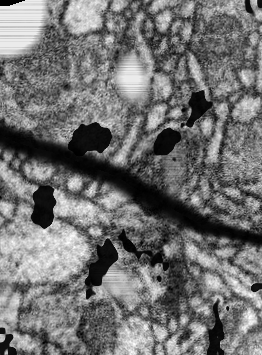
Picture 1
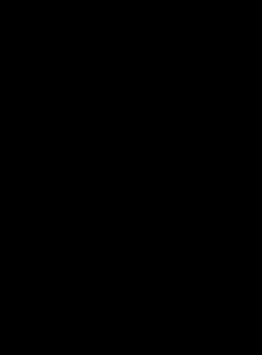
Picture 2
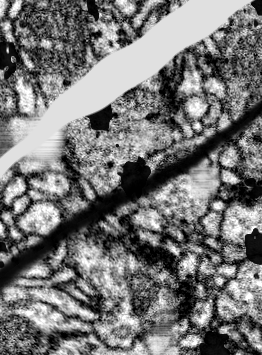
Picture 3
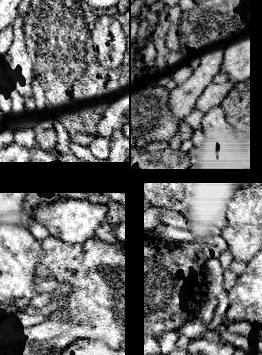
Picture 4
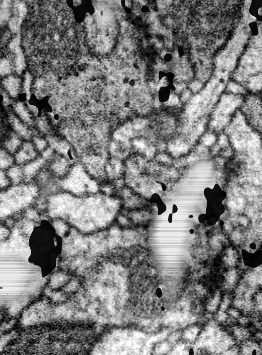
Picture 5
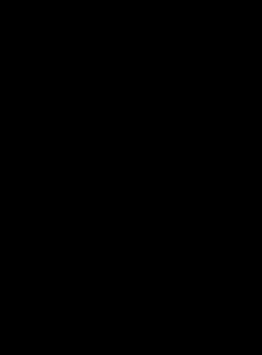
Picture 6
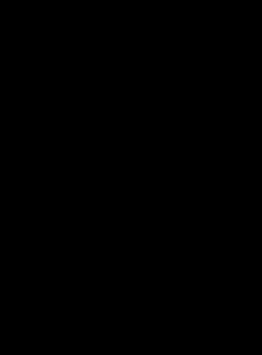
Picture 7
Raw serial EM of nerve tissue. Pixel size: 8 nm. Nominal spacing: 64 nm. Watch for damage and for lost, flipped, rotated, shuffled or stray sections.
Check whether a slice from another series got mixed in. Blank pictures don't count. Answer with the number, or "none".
none

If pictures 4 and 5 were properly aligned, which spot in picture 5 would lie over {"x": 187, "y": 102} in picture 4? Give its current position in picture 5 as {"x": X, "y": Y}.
{"x": 207, "y": 109}

